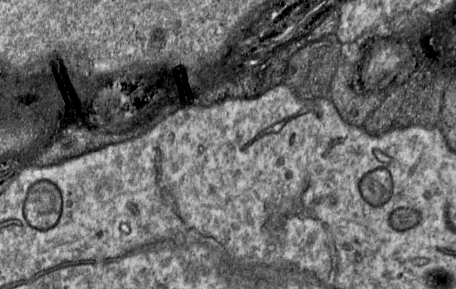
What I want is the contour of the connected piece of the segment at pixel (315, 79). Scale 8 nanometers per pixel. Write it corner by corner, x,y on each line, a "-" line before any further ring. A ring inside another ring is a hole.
331,33
290,58
281,84
287,85
301,99
328,97
340,55
341,43

